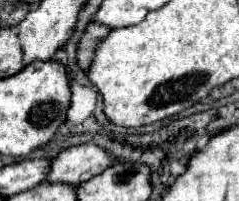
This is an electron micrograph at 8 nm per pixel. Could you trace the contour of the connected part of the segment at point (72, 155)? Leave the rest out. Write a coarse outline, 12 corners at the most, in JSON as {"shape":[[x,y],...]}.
{"shape":[[73,145],[51,159],[45,181],[77,185],[115,159],[97,145]]}

